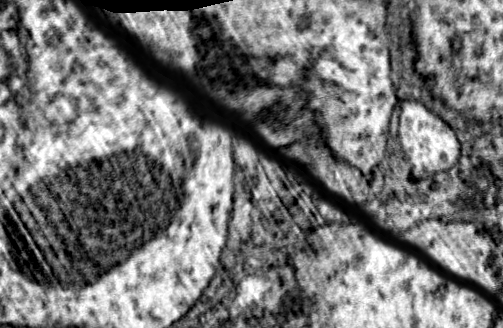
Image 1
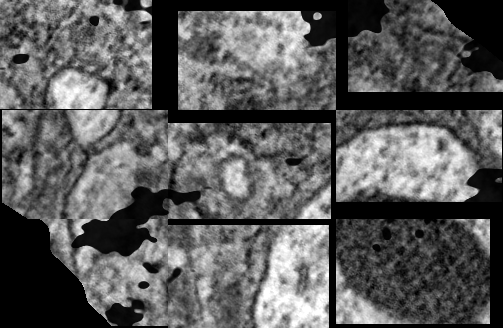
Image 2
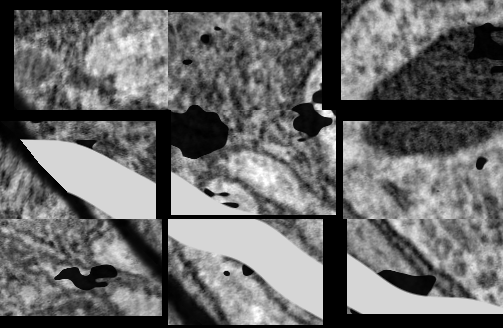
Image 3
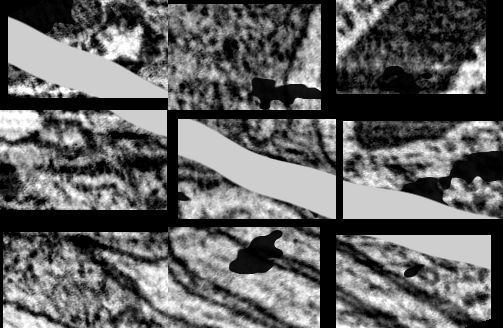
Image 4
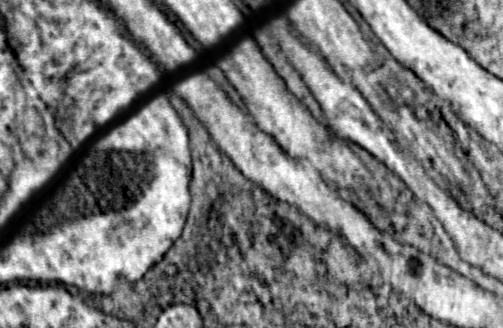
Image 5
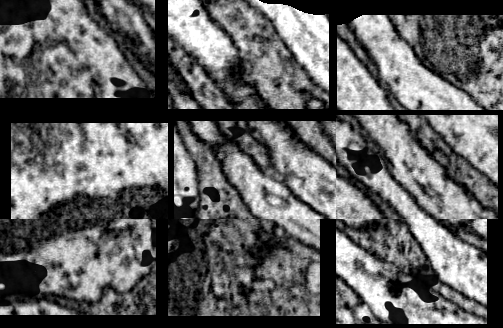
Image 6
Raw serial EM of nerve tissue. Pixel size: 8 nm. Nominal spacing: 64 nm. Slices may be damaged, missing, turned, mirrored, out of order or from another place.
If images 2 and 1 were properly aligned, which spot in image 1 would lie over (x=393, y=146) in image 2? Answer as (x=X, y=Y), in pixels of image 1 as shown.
(x=186, y=281)

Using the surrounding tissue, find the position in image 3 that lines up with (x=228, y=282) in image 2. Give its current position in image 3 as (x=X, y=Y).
(x=353, y=232)

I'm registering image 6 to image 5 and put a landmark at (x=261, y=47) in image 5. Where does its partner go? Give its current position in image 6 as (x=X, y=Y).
(x=264, y=80)

